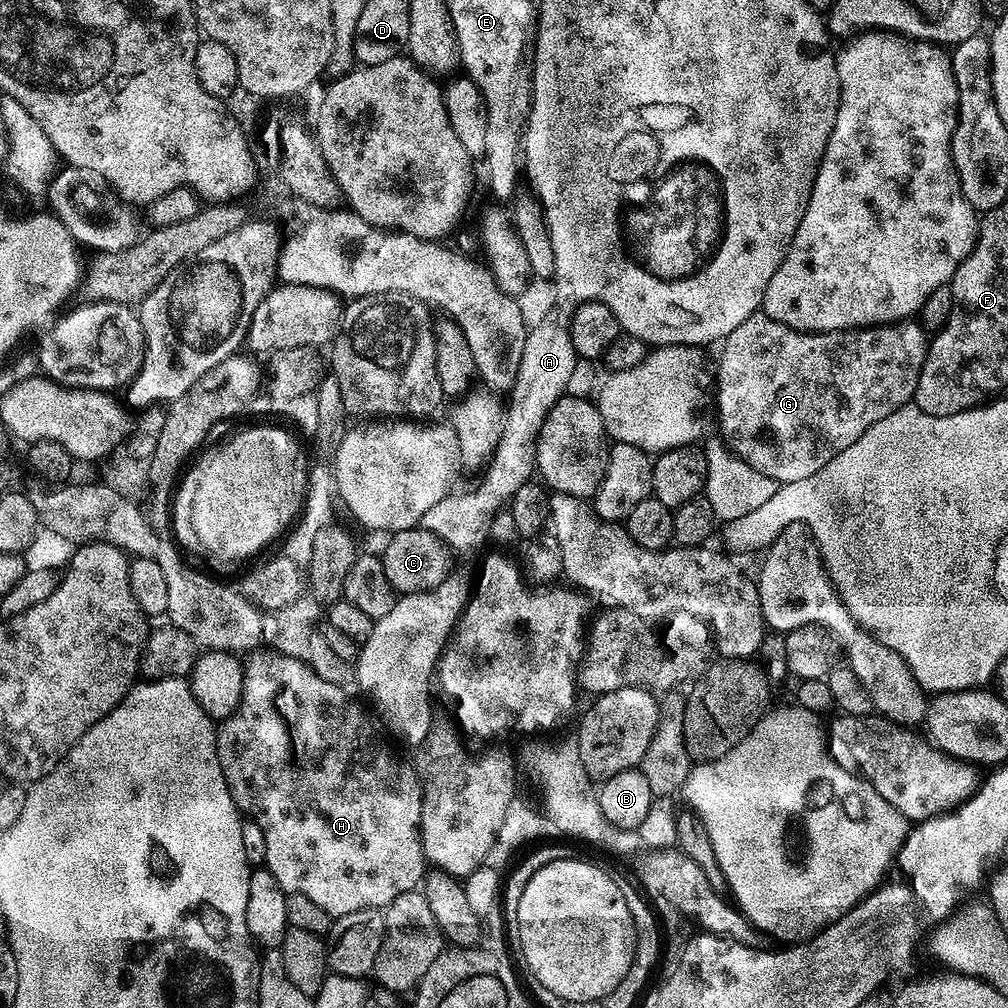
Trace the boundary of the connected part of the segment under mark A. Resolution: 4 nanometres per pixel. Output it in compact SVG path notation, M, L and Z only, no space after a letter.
M560 260L555 262L552 279L552 303L540 322L529 327L518 378L512 387L505 407L505 418L498 446L495 448L482 481L474 490L448 493L441 501L430 506L420 519L419 527L434 533L449 549L468 552L478 549L486 540L486 530L492 516L507 505L518 488L530 480L535 473L536 444L546 414L565 395L568 382L573 378L578 357L573 346L572 316L583 304L583 300L560 273Z

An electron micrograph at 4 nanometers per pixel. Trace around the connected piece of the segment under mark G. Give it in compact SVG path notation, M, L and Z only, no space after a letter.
M762 310L755 312L750 314L750 318L746 318L746 322L742 322L742 326L738 326L738 330L731 332L722 341L724 353L720 356L718 389L714 394L714 402L718 407L718 424L724 427L723 435L731 442L736 454L743 457L756 470L762 470L762 474L774 478L777 485L802 482L802 478L818 474L818 470L822 470L822 466L826 466L826 462L830 462L834 454L842 454L846 446L858 442L858 438L862 438L862 434L866 434L866 430L870 430L874 422L882 422L886 414L894 414L894 410L898 410L915 397L929 343L930 336L925 325L912 318L897 320L895 323L878 324L872 328L851 328L845 332L799 332L782 322L774 322L774 318L770 318Z

